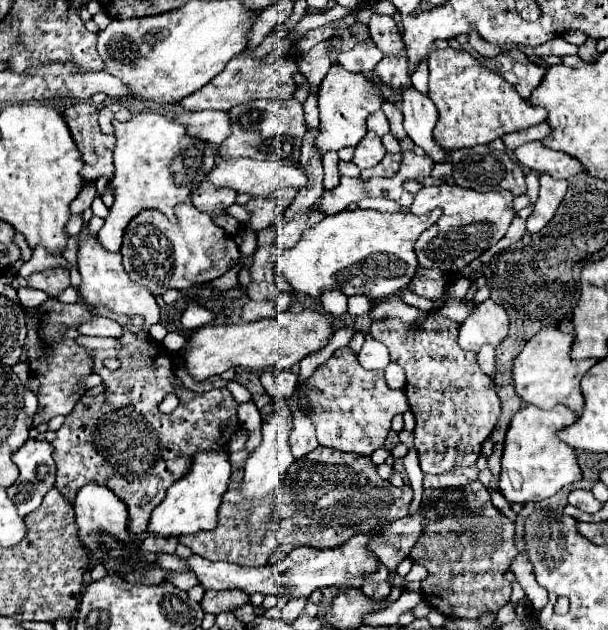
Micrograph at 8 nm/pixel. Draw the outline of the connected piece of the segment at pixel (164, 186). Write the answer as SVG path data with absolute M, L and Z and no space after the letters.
M141 112L129 122L113 122L115 128L115 176L109 182L115 202L109 208L103 228L97 238L109 252L121 250L121 238L125 226L143 210L161 210L171 222L177 220L173 208L179 202L187 202L195 186L199 186L215 166L217 146L191 138L181 124L175 124L169 116L155 112Z

